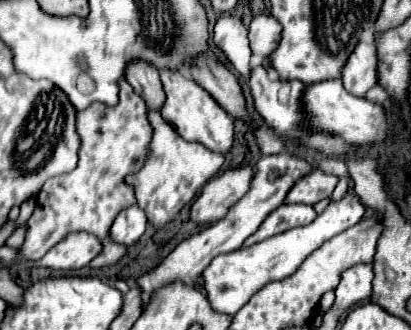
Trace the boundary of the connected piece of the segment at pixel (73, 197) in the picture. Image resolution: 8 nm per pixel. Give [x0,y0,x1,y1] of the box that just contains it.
[19,78,151,268]

